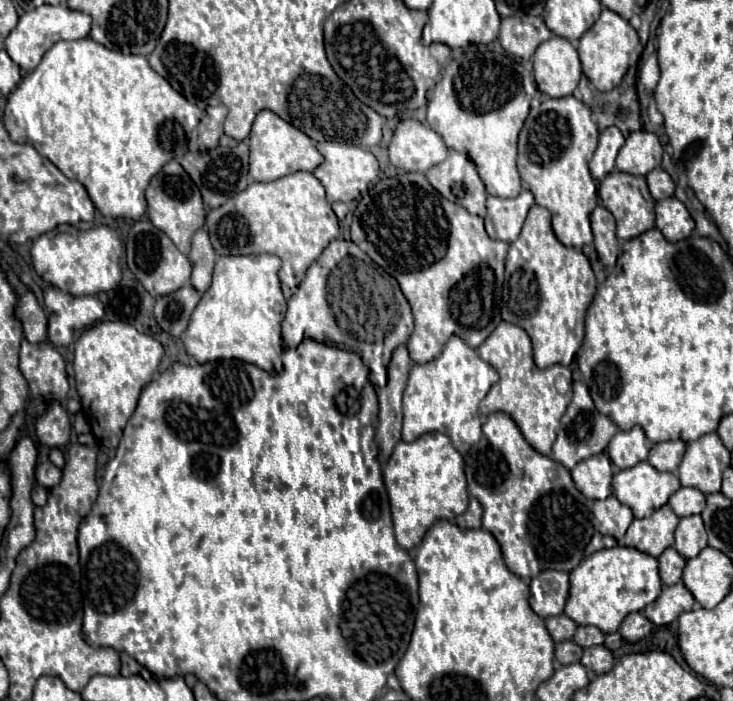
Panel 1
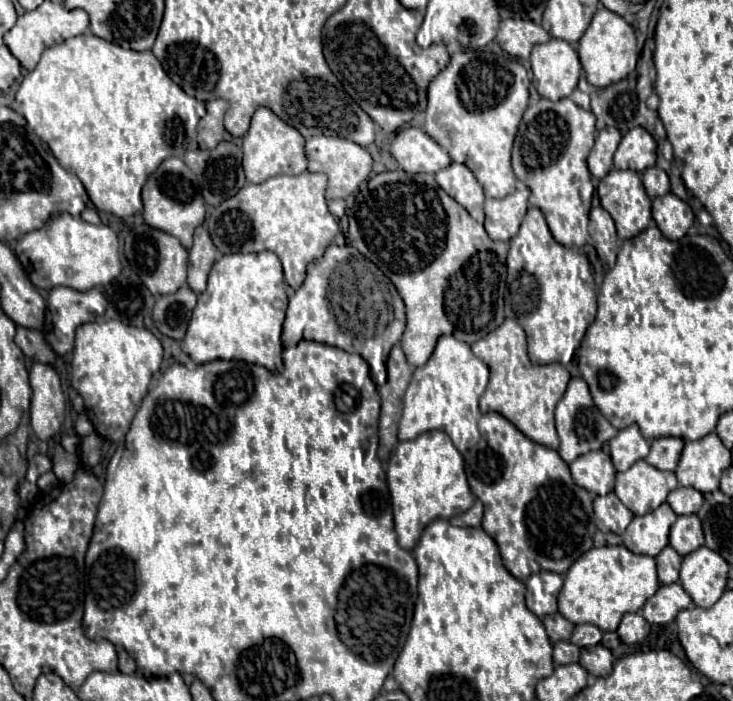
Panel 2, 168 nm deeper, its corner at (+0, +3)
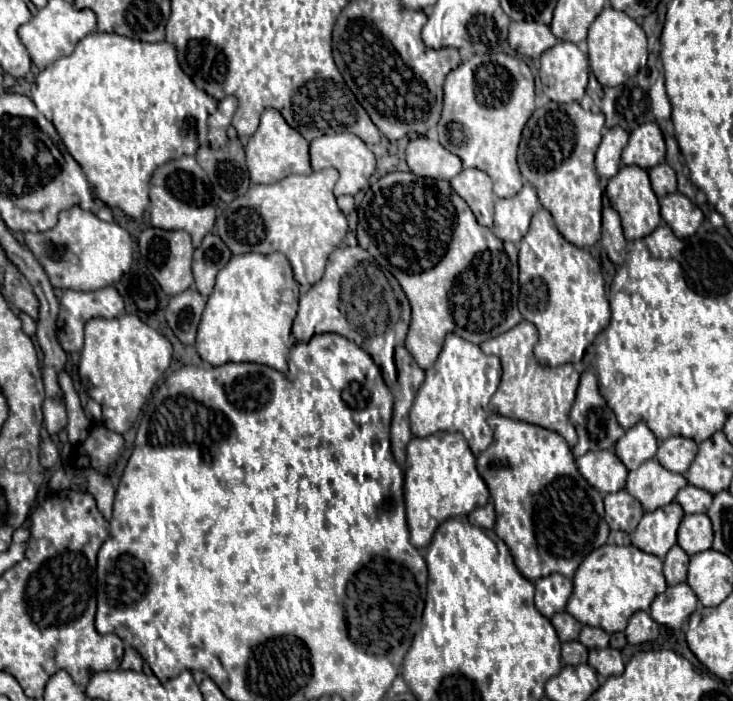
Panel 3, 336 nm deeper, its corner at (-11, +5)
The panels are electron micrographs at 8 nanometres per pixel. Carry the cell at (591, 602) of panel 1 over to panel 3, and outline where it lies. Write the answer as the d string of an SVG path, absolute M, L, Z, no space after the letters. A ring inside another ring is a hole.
M609 546L595 548L577 568L573 578L573 594L567 602L567 612L581 624L601 628L607 634L623 632L631 614L649 610L657 594L665 592L667 582L663 576L663 562L635 546Z

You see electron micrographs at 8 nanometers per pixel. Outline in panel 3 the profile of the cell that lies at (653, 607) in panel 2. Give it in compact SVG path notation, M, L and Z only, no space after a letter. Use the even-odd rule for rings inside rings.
M687 584L669 586L651 604L651 618L667 628L681 628L697 606L697 596Z

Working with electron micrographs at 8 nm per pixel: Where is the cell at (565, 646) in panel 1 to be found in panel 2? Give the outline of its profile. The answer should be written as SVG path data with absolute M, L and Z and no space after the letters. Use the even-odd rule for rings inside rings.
M556 642L554 644L554 664L556 666L578 662L578 654L580 654L580 648L572 642Z

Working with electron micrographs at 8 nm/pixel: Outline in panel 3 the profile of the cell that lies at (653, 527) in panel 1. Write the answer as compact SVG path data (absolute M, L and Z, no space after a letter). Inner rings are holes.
M677 502L643 514L631 540L633 546L647 554L655 554L657 558L665 558L669 548L677 542L677 528L683 516L685 512Z

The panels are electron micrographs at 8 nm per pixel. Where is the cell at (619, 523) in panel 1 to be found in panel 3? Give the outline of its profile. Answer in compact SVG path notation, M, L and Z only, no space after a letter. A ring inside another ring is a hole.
M619 490L615 494L607 494L604 498L605 520L611 530L623 530L627 534L633 534L641 516L643 508L641 504L629 496L625 490Z

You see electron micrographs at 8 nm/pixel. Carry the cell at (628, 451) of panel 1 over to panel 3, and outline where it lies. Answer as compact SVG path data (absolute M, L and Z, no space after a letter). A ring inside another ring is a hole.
M643 422L629 428L625 436L621 436L615 444L615 454L627 466L627 470L639 468L643 462L651 460L655 452L657 452L657 438Z

